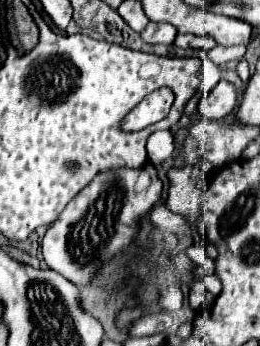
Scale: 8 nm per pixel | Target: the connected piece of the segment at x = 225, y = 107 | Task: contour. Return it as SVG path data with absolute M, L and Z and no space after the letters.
M220 80L208 96L200 98L196 112L200 114L200 118L206 120L222 120L236 108L236 104L238 104L238 94L234 84Z

